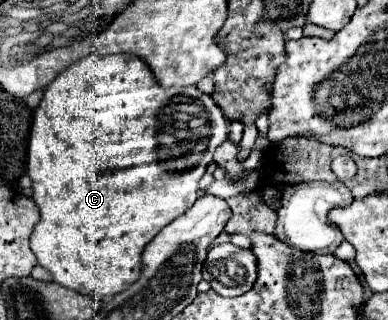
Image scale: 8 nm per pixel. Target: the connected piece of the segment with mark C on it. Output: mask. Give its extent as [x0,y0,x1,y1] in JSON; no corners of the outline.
[26,54,228,300]

